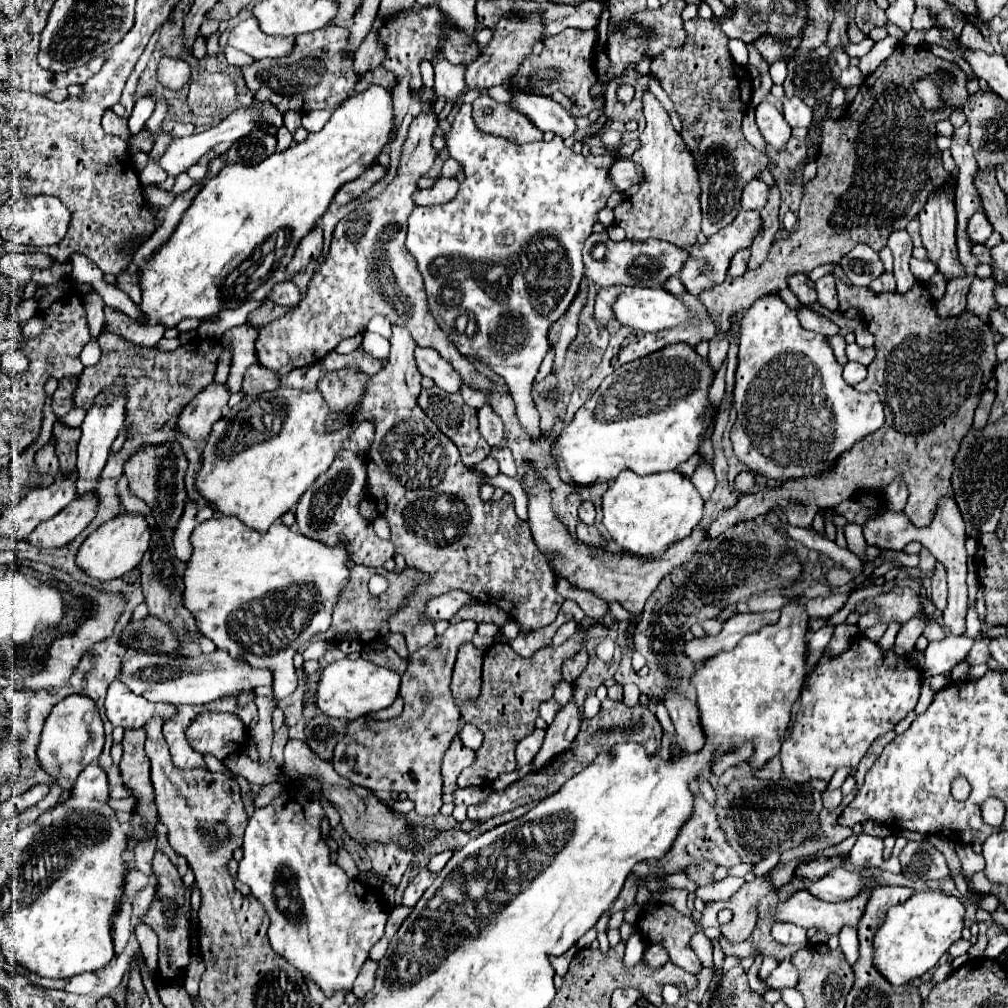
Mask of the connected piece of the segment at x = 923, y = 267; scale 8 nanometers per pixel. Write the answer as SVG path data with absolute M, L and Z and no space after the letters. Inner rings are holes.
M911 258L909 266L916 279L922 282L928 281L937 272L935 265L929 260Z

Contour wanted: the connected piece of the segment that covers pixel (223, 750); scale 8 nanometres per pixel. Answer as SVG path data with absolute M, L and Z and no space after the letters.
M201 711L187 729L189 745L199 753L225 759L245 747L247 733L241 719L221 711Z

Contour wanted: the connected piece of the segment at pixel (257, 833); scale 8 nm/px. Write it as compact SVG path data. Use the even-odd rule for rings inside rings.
M283 781L281 795L267 807L255 809L247 823L241 845L243 859L239 861L237 879L247 883L251 887L251 893L267 909L271 947L303 975L311 975L323 989L323 993L331 997L335 989L345 989L355 983L361 965L369 957L369 949L383 935L389 913L377 899L375 891L371 891L369 897L363 895L361 891L357 891L361 889L361 885L349 881L343 869L331 863L331 849L321 837L323 817L325 811L321 807L319 791L305 791L297 785L297 781Z

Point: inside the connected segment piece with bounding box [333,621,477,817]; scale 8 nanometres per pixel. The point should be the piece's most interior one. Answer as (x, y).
(403, 754)

